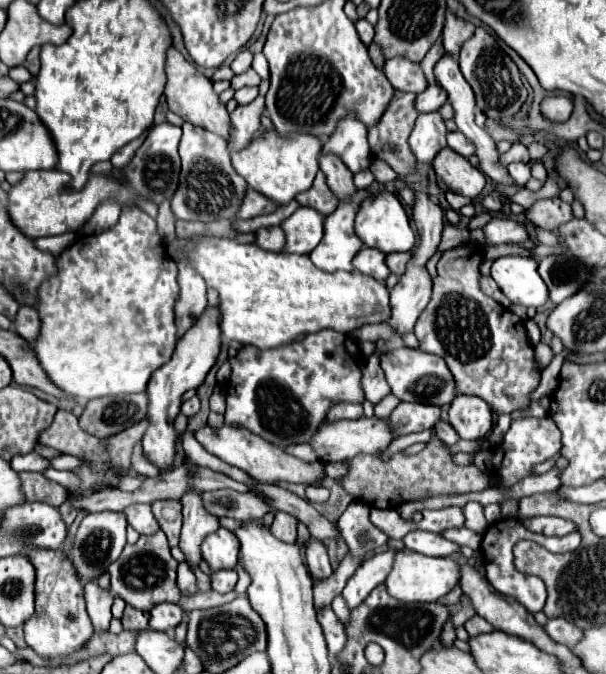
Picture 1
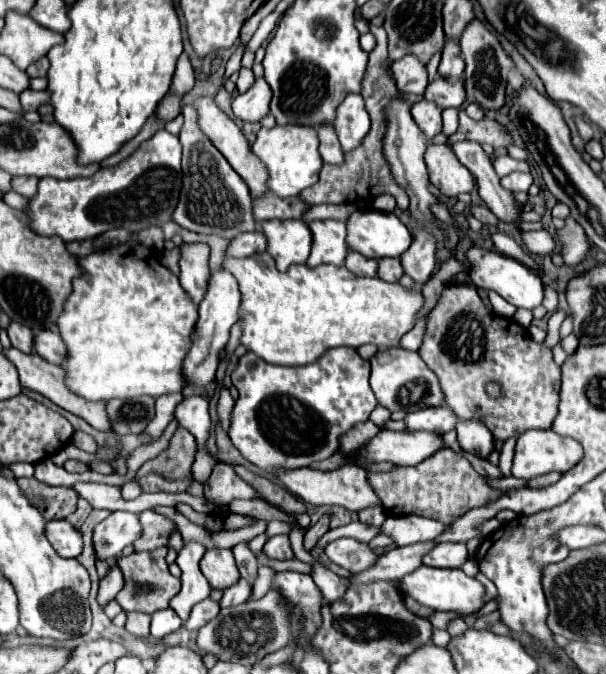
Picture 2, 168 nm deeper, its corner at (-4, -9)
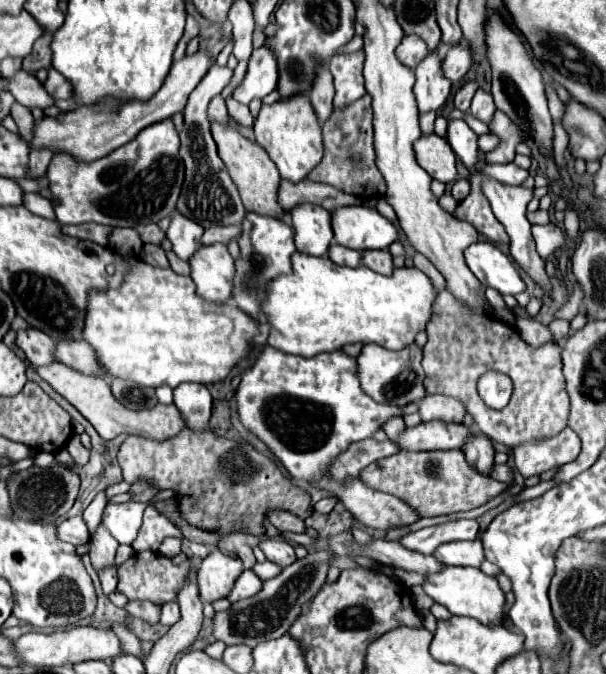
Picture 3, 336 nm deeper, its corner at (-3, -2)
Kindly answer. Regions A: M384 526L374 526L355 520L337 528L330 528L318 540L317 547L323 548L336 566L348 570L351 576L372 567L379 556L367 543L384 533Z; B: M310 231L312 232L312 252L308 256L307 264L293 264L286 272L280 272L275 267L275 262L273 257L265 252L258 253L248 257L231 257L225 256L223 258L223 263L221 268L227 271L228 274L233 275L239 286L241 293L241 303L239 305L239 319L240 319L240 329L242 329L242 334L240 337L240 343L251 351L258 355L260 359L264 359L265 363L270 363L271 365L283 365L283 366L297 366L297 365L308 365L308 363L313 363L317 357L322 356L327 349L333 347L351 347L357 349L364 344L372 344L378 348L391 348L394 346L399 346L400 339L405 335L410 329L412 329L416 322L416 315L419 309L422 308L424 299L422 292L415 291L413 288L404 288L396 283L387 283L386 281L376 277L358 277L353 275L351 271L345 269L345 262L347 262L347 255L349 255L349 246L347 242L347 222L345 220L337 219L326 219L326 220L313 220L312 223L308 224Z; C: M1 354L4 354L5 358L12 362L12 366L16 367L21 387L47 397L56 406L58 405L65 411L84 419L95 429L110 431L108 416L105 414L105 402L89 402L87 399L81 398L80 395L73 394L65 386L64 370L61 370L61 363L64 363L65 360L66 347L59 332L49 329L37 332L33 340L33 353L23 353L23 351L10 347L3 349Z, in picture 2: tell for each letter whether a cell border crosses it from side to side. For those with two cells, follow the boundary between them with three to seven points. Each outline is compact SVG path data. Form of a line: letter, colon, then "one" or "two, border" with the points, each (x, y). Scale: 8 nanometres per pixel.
A: two, border (366, 544), (356, 538), (342, 536), (331, 540), (323, 548)
B: two, border (307, 263), (309, 266), (326, 263), (344, 266)
C: two, border (33, 352), (35, 351), (49, 362), (60, 365)

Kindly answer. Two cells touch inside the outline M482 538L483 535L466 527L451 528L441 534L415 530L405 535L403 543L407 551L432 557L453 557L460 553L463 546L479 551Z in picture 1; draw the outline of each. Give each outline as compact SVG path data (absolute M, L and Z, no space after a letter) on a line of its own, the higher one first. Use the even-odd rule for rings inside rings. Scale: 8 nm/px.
M466 527L463 528L451 528L444 531L442 536L447 540L456 542L460 547L469 546L472 550L479 551L480 543L482 542L483 535L476 534L473 530L469 530Z
M423 530L410 531L403 538L407 551L432 557L453 557L460 553L460 546L456 542L447 540L441 534Z

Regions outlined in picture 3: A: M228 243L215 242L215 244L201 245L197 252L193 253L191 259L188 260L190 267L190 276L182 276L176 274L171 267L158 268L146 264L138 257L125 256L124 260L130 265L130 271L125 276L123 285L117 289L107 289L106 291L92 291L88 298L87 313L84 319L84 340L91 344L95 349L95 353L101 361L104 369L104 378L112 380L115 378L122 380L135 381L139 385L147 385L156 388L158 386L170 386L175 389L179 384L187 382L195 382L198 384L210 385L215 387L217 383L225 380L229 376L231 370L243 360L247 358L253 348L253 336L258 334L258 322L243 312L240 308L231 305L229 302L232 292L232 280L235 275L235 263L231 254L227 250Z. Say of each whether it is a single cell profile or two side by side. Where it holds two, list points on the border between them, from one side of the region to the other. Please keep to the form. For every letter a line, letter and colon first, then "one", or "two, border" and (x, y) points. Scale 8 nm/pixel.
A: two, border (190, 276), (200, 295), (211, 301), (228, 302)

